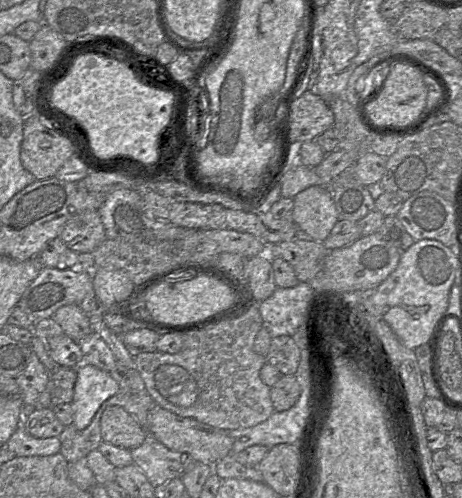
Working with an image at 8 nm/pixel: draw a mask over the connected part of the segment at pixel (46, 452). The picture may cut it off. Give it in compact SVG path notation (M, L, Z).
M20 425L4 446L15 456L49 456L60 452L59 437L36 438Z

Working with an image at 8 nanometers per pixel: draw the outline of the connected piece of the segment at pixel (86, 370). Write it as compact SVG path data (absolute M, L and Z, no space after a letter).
M82 363L76 370L72 400L73 425L83 430L90 424L100 405L119 392L119 385L109 372L93 365Z

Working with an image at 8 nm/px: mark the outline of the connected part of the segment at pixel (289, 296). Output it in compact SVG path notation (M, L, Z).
M305 282L289 288L277 287L270 297L257 304L263 321L262 327L269 331L271 339L281 335L293 336L299 327L305 325L310 299L315 297L313 291L311 285Z

